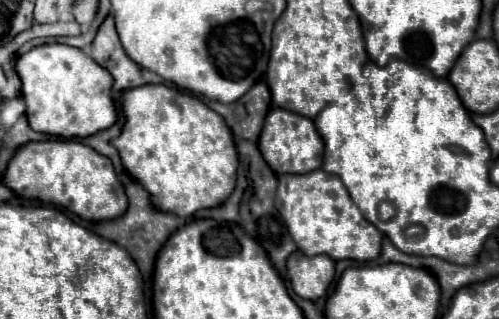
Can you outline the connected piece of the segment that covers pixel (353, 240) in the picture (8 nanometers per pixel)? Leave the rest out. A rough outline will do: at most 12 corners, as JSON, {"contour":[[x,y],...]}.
{"contour":[[282,174],[276,208],[304,254],[362,262],[382,232],[336,174]]}

